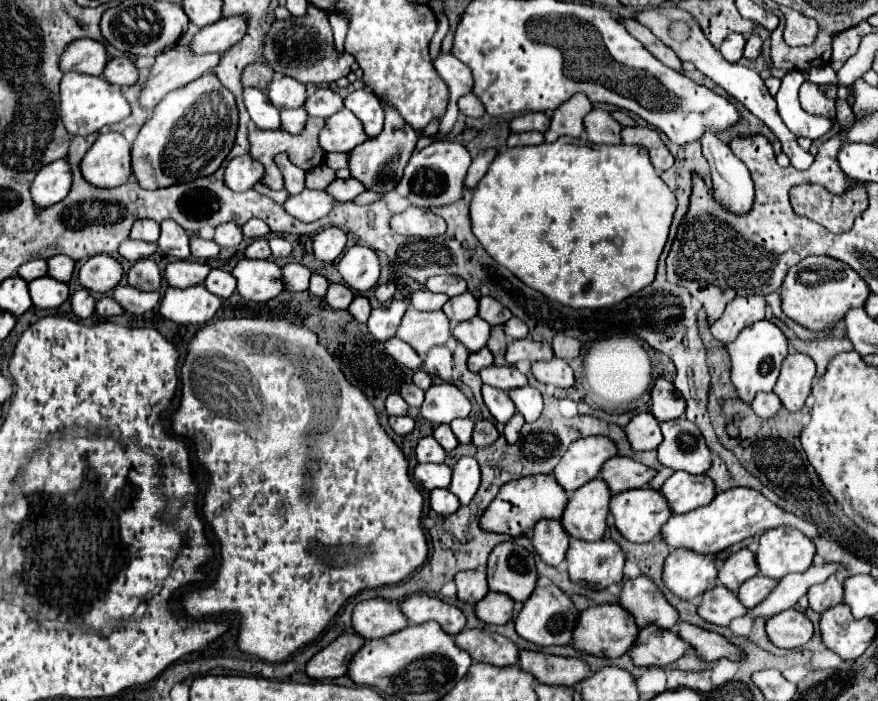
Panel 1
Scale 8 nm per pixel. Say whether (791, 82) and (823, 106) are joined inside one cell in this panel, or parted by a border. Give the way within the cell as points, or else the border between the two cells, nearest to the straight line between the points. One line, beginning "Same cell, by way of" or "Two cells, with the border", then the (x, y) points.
Two cells, with the border (805, 81), (801, 85), (799, 91), (799, 99), (802, 108), (812, 116), (826, 117), (827, 119), (829, 119), (829, 121), (834, 121)

